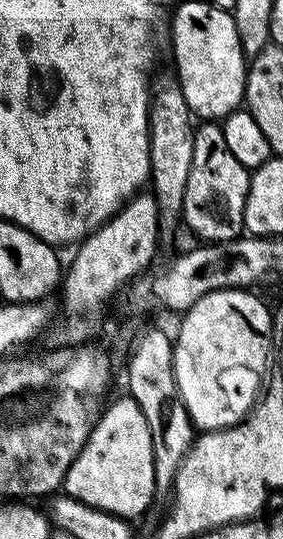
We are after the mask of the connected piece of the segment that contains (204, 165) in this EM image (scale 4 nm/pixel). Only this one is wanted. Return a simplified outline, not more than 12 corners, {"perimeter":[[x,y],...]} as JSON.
{"perimeter":[[220,125],[193,131],[184,225],[202,243],[245,230],[251,171]]}

